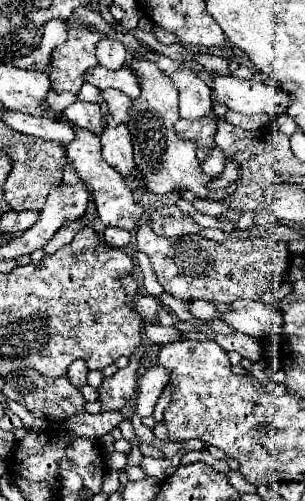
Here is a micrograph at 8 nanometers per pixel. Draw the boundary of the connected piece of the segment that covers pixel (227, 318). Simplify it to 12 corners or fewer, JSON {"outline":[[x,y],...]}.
{"outline":[[233,301],[219,321],[261,339],[283,325],[263,301]]}

